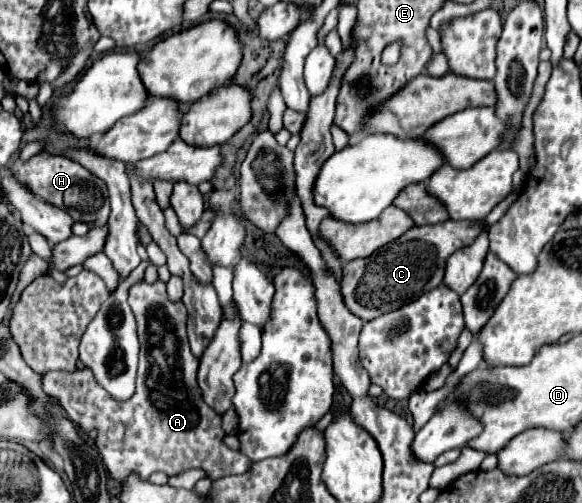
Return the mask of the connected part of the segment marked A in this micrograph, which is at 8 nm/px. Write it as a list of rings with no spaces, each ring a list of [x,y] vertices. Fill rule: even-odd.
[[[139,280],[129,288],[129,306],[137,318],[141,342],[133,400],[123,404],[115,402],[87,368],[75,372],[49,372],[43,376],[43,390],[59,400],[71,422],[85,428],[97,428],[99,434],[95,444],[107,470],[117,480],[127,478],[131,472],[149,478],[149,474],[159,470],[167,476],[175,476],[189,468],[205,470],[211,480],[245,474],[251,468],[251,460],[223,442],[225,430],[221,428],[221,416],[201,398],[195,380],[199,358],[195,358],[189,348],[185,304],[181,300],[173,302],[165,292],[165,284],[159,280],[153,284]]]

